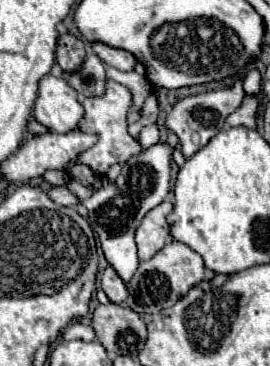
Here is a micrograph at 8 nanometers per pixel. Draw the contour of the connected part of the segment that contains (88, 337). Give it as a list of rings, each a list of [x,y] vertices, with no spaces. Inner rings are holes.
[[[75,322],[71,326],[67,326],[63,330],[63,340],[83,340],[83,342],[91,342],[95,340],[95,330],[87,324],[81,324],[81,322]]]

